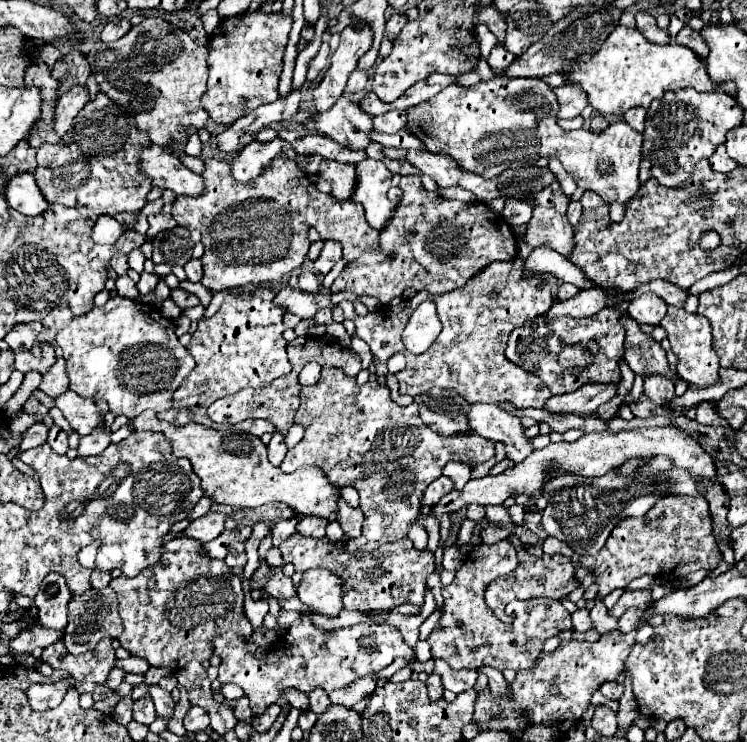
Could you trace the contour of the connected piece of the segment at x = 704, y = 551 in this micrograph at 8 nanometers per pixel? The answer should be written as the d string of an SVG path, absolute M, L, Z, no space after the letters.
M664 495L642 517L622 519L608 537L608 543L598 555L580 559L582 567L588 567L598 577L600 597L606 597L618 587L626 587L632 579L642 575L654 575L660 579L682 577L696 569L716 569L722 561L722 553L712 535L712 519L708 501L702 495Z

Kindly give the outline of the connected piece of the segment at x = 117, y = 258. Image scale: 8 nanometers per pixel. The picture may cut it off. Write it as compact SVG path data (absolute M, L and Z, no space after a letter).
M116 253L114 257L112 257L112 261L110 261L110 267L116 271L116 275L126 275L126 271L128 271L128 263L126 263L126 255L124 253Z

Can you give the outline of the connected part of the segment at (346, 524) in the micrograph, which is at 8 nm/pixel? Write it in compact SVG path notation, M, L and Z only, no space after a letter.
M340 496L337 501L336 519L342 525L342 531L348 537L358 537L364 525L364 515L362 509L358 507L350 507L348 503Z

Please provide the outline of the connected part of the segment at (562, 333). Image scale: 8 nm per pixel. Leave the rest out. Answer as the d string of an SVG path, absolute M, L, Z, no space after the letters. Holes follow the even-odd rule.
M610 307L604 309L600 313L596 313L594 317L584 317L584 319L572 319L572 317L564 317L564 319L554 319L554 321L546 321L544 317L536 317L528 323L524 323L522 327L518 327L510 339L508 339L508 347L506 347L506 357L516 363L518 367L522 367L524 371L530 371L534 375L538 375L546 387L550 389L552 395L560 395L560 393L570 393L576 391L580 385L588 383L588 381L600 381L600 383L618 383L620 381L620 371L618 371L618 359L624 357L624 327L618 323L620 311ZM590 339L596 339L600 343L600 351L594 355L592 365L580 373L580 375L572 375L570 371L566 371L564 367L558 365L556 355L560 351L562 345L566 343L580 343L582 347L586 347L586 343Z

